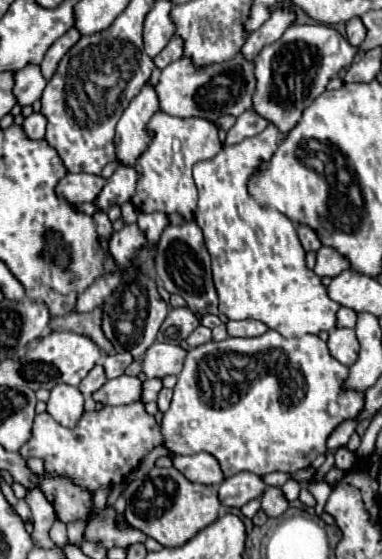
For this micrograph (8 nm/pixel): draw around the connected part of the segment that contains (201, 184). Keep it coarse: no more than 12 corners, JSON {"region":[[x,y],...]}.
{"region":[[268,126],[194,166],[220,314],[286,338],[338,302],[294,222],[252,204]]}

